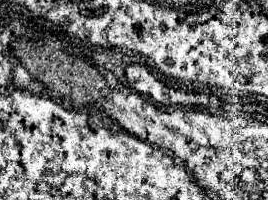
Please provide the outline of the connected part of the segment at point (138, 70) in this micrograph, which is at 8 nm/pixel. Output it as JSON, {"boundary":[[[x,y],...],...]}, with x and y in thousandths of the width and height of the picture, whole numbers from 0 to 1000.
{"boundary":[[[478,325],[470,395],[522,475],[545,475],[604,525],[716,525],[724,505],[731,535],[746,535],[746,475],[724,475],[724,445],[657,455],[642,435],[619,435],[612,415],[575,395],[567,365],[530,325]]]}

